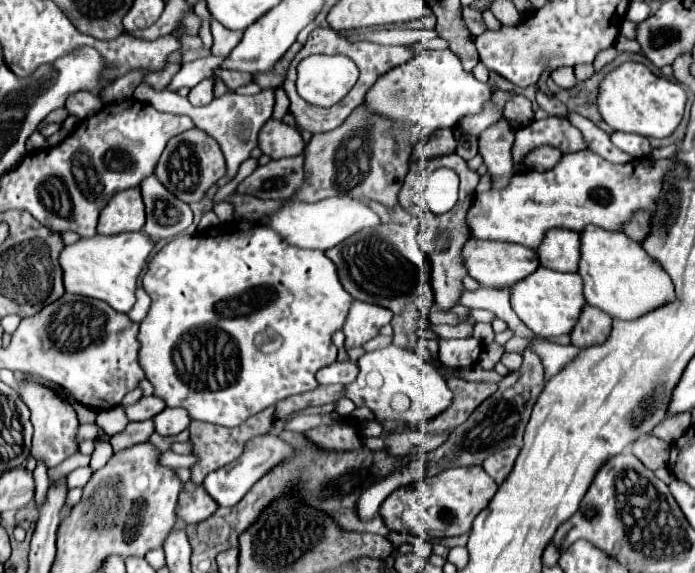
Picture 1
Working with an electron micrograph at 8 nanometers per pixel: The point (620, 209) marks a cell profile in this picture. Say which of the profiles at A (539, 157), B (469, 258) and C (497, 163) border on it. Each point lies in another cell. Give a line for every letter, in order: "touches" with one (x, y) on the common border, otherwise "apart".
A: touches (544, 170)
B: touches (502, 241)
C: touches (507, 182)

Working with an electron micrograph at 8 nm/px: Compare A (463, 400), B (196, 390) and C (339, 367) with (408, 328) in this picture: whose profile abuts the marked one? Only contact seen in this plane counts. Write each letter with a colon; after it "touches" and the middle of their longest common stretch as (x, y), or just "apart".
A: apart
B: touches (337, 276)
C: apart

